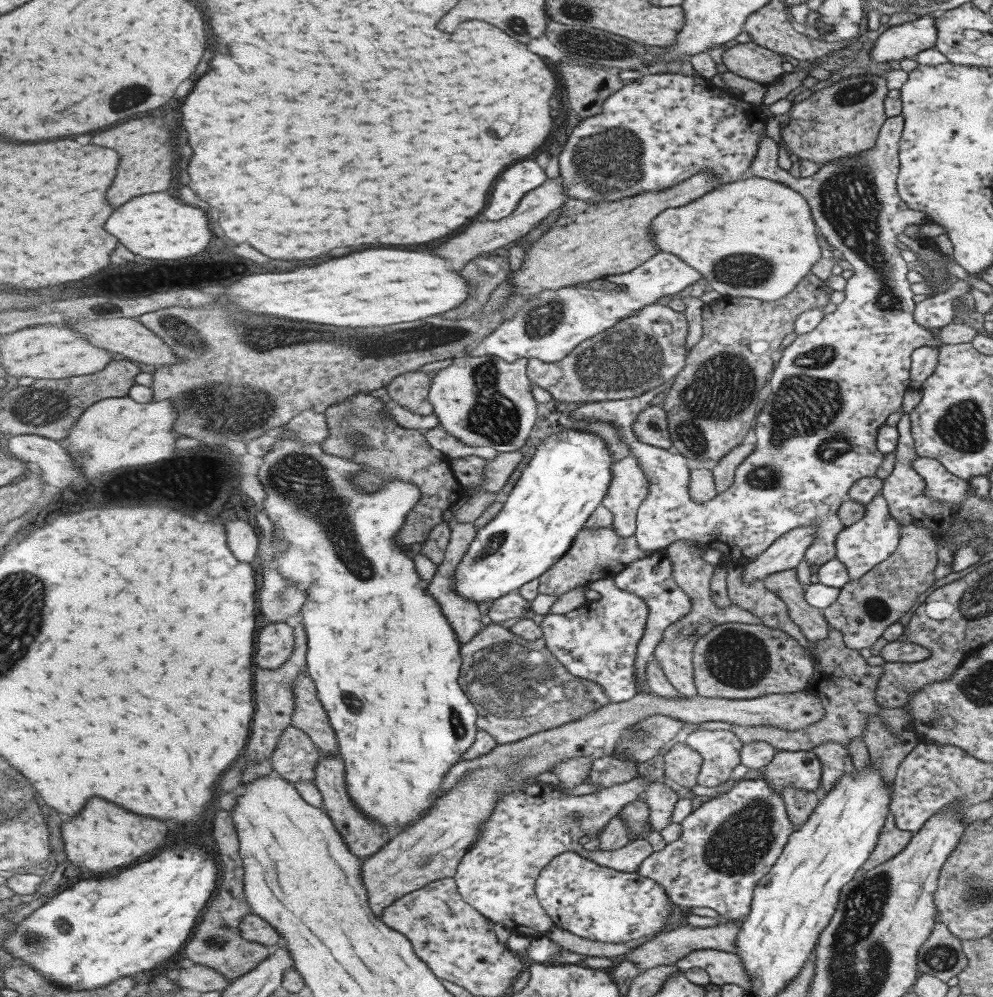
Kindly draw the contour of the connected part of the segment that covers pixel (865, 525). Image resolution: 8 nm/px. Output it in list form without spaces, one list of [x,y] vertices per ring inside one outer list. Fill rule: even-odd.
[[[879,493],[865,505],[865,514],[861,520],[843,527],[843,530],[836,534],[834,557],[845,567],[849,581],[863,577],[870,568],[885,560],[895,550],[899,540],[900,526],[897,526],[897,522],[891,518],[888,511],[887,502]]]

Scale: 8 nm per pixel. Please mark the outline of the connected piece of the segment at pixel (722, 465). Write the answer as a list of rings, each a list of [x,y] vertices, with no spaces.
[[[753,444],[739,445],[735,451],[727,453],[710,466],[716,493],[724,493],[734,483],[737,466],[753,453],[753,449],[755,449]]]

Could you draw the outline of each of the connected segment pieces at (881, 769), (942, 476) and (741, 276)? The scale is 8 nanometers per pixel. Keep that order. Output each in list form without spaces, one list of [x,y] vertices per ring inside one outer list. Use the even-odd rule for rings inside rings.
[[[876,714],[867,717],[862,741],[867,747],[870,763],[884,778],[886,786],[892,786],[897,766],[919,742],[912,729],[903,728],[899,734],[890,734],[887,725],[883,725]]]
[[[916,457],[911,461],[911,468],[925,483],[923,495],[935,503],[959,505],[966,497],[968,482],[947,472],[937,460]]]
[[[746,175],[746,177],[741,180],[719,185],[711,189],[709,192],[702,194],[698,199],[695,199],[685,206],[668,208],[666,211],[663,211],[661,215],[655,218],[651,227],[651,233],[655,233],[653,234],[654,243],[657,249],[659,249],[659,252],[676,254],[681,260],[690,264],[702,278],[709,283],[709,286],[720,295],[751,297],[762,301],[774,301],[785,296],[788,292],[791,292],[793,287],[797,286],[799,280],[803,278],[803,275],[810,272],[809,268],[811,268],[811,265],[819,260],[821,249],[815,239],[815,228],[816,226],[811,218],[807,201],[800,194],[797,194],[784,184],[779,184],[778,182],[773,182],[765,178]]]

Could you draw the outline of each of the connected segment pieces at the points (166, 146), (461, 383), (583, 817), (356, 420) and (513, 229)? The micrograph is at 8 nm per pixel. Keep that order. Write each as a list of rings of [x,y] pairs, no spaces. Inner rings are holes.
[[[153,118],[133,120],[133,122],[127,122],[123,126],[101,132],[93,138],[93,144],[113,148],[121,154],[119,172],[117,172],[115,184],[111,184],[111,192],[107,196],[107,200],[115,208],[123,206],[125,202],[129,202],[135,196],[163,192],[171,186],[171,182],[173,182],[173,164],[175,164],[175,146],[173,146],[169,130],[157,126]]]
[[[465,352],[453,364],[432,378],[430,401],[441,426],[467,446],[492,446],[499,453],[522,450],[537,422],[537,400],[533,398],[533,381],[528,375],[528,360],[511,362],[497,355],[473,356]]]
[[[637,776],[633,780],[623,784],[616,784],[609,788],[604,788],[596,793],[588,795],[573,796],[561,791],[561,787],[539,780],[535,784],[527,786],[525,790],[517,790],[506,794],[500,798],[496,806],[494,816],[485,824],[484,833],[480,841],[471,848],[459,863],[456,880],[462,893],[463,900],[466,900],[473,908],[483,913],[494,923],[502,923],[511,932],[520,933],[530,938],[543,936],[555,926],[555,922],[547,911],[543,908],[541,901],[535,894],[535,882],[545,868],[555,856],[573,851],[581,856],[595,861],[597,864],[614,868],[621,872],[633,872],[651,854],[655,853],[655,848],[651,843],[647,844],[644,837],[636,837],[629,844],[617,850],[595,851],[585,850],[581,844],[583,836],[598,836],[622,810],[632,802],[644,800],[650,808],[650,822],[655,831],[663,830],[669,826],[674,826],[671,822],[673,810],[679,802],[679,794],[665,784],[647,780],[645,777]]]
[[[357,393],[352,399],[330,406],[324,414],[328,419],[330,437],[322,443],[323,451],[327,455],[365,465],[365,472],[357,478],[357,485],[362,490],[374,494],[389,479],[401,479],[420,488],[419,504],[407,516],[402,531],[397,534],[399,544],[406,546],[425,542],[433,527],[443,523],[445,511],[451,510],[466,496],[467,488],[455,477],[451,459],[429,444],[424,430],[403,428],[395,419],[386,417],[386,402],[383,400],[370,396],[369,393]]]
[[[548,178],[545,184],[527,194],[513,211],[513,214],[510,214],[507,218],[496,220],[495,222],[491,222],[491,220],[489,222],[487,220],[475,222],[465,232],[461,232],[459,236],[435,246],[433,252],[443,256],[443,258],[447,258],[455,270],[463,270],[477,256],[493,252],[493,250],[499,250],[499,248],[503,248],[504,244],[511,244],[511,242],[515,242],[519,238],[522,239],[530,235],[539,222],[542,222],[551,214],[561,212],[561,208],[564,207],[564,204],[569,199],[571,198],[564,190],[562,178]]]

